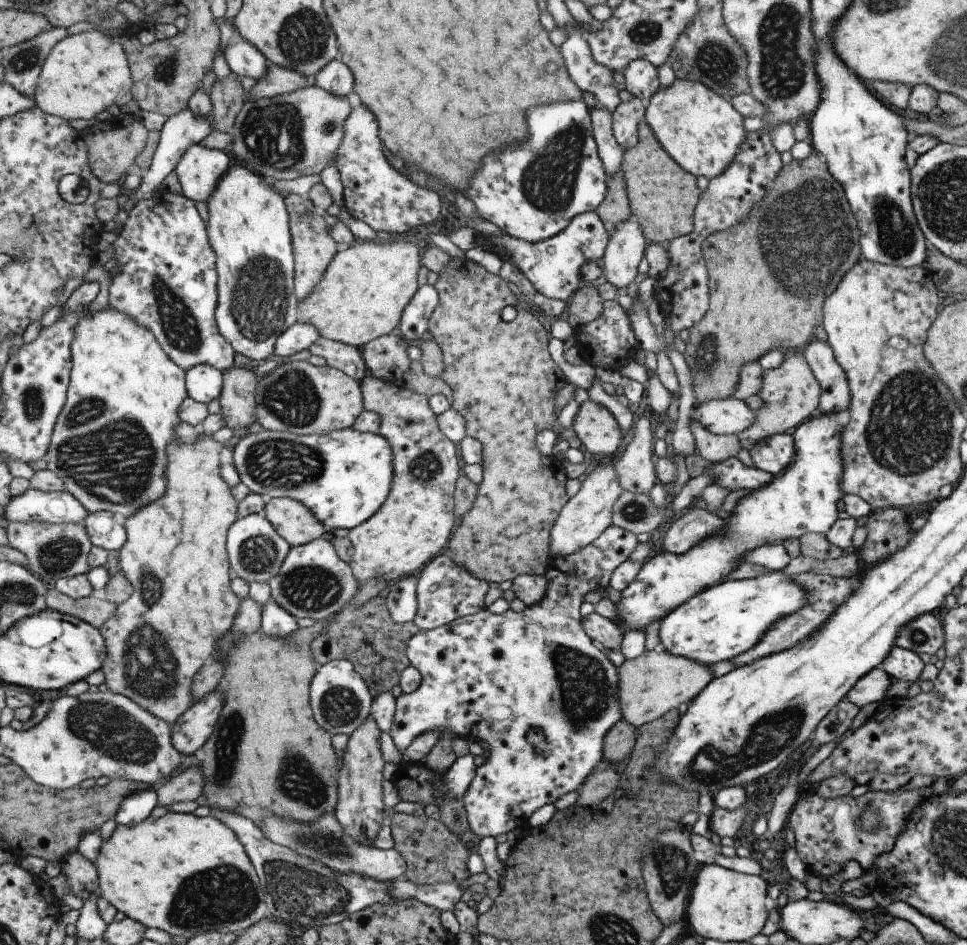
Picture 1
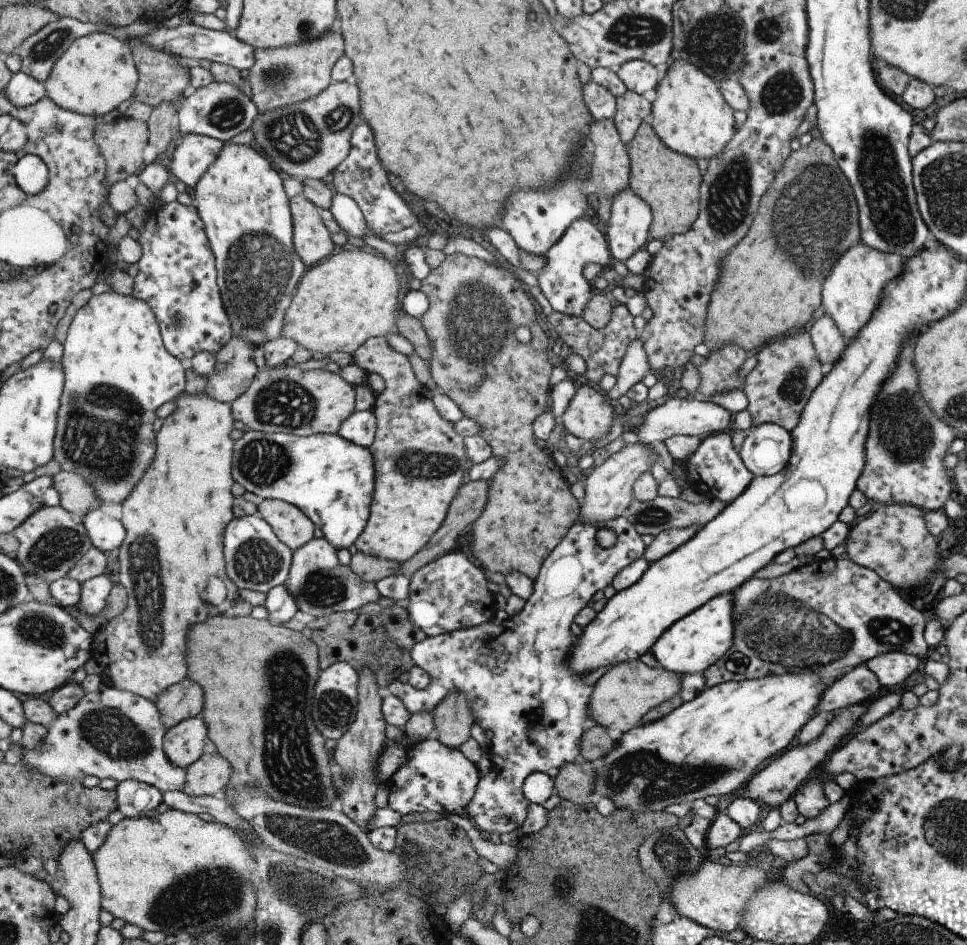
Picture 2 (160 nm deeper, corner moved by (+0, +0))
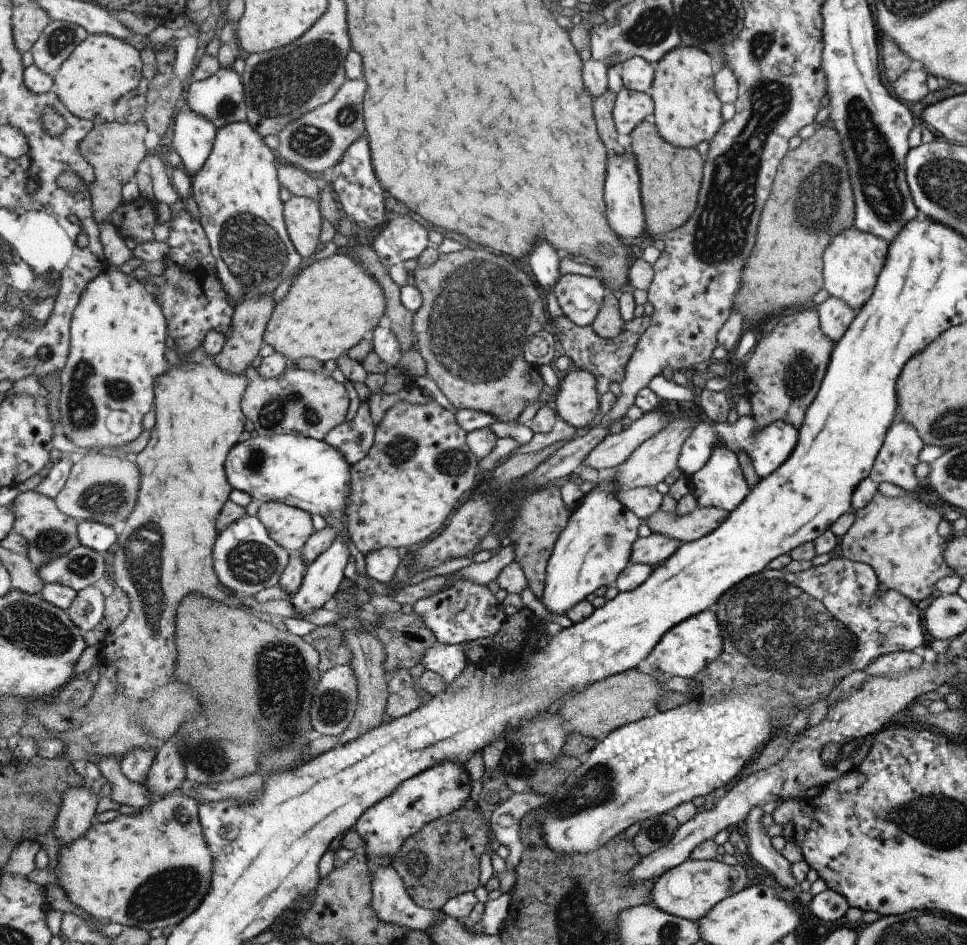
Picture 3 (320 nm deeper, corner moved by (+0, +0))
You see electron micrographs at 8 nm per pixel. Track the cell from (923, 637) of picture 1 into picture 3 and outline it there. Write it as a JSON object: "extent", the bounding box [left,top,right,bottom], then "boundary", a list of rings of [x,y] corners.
{"extent":[692,557,923,712],"boundary":[[[845,557],[829,559],[825,564],[818,567],[810,567],[807,570],[798,573],[787,573],[779,569],[770,569],[765,567],[759,573],[744,578],[729,590],[726,590],[711,606],[710,609],[715,613],[720,628],[721,650],[716,659],[709,661],[692,679],[697,684],[698,698],[703,701],[709,701],[715,696],[727,697],[727,682],[729,690],[739,691],[739,686],[754,686],[755,684],[767,684],[769,688],[775,688],[775,644],[777,644],[777,690],[785,692],[788,704],[792,705],[797,712],[802,712],[807,706],[812,706],[820,699],[825,699],[829,691],[844,677],[853,671],[863,670],[877,655],[890,653],[896,650],[910,651],[923,644],[923,630],[921,630],[921,621],[919,619],[919,610],[916,603],[905,598],[897,591],[888,590],[883,593],[878,592],[878,582],[873,569],[866,564],[847,560]]]}

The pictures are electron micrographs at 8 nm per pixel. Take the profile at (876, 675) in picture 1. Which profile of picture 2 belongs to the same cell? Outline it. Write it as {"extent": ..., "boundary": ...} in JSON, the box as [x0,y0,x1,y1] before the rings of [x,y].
{"extent":[813,662,879,715],"boundary":[[[861,662],[853,669],[828,684],[827,690],[819,696],[817,706],[813,708],[814,715],[825,715],[827,712],[837,712],[847,706],[855,706],[877,697],[879,692],[877,678]]]}

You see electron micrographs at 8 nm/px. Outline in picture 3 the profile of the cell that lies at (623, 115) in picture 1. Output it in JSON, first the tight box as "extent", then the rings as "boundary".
{"extent":[612,89,653,135],"boundary":[[[620,89],[612,110],[616,132],[629,135],[643,119],[650,119],[653,109],[648,92]]]}

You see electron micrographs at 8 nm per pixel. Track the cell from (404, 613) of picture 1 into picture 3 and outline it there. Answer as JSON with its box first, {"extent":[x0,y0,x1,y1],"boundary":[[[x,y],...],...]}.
{"extent":[365,547,403,584],"boundary":[[[393,547],[372,550],[365,556],[367,576],[381,584],[389,584],[401,564],[403,552]]]}

